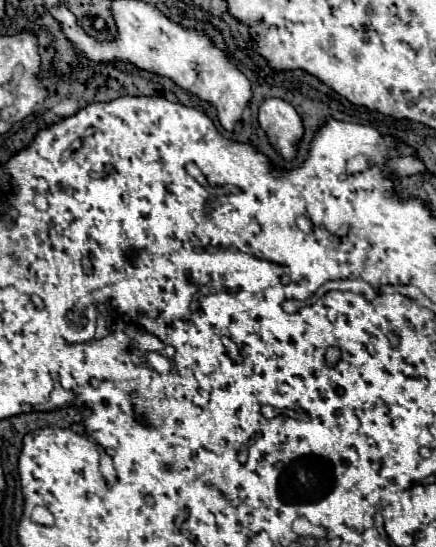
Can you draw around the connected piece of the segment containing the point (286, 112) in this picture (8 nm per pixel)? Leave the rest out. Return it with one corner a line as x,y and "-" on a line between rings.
268,98
260,106
260,126
268,134
270,144
286,158
296,156
296,142
302,138
304,128
298,112
280,98

